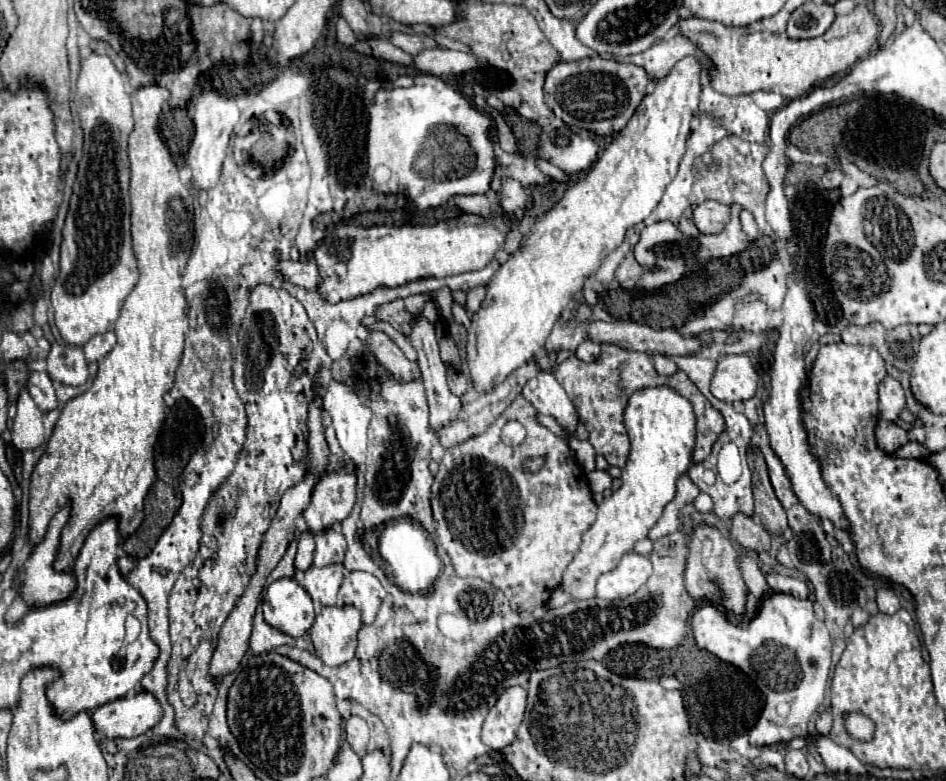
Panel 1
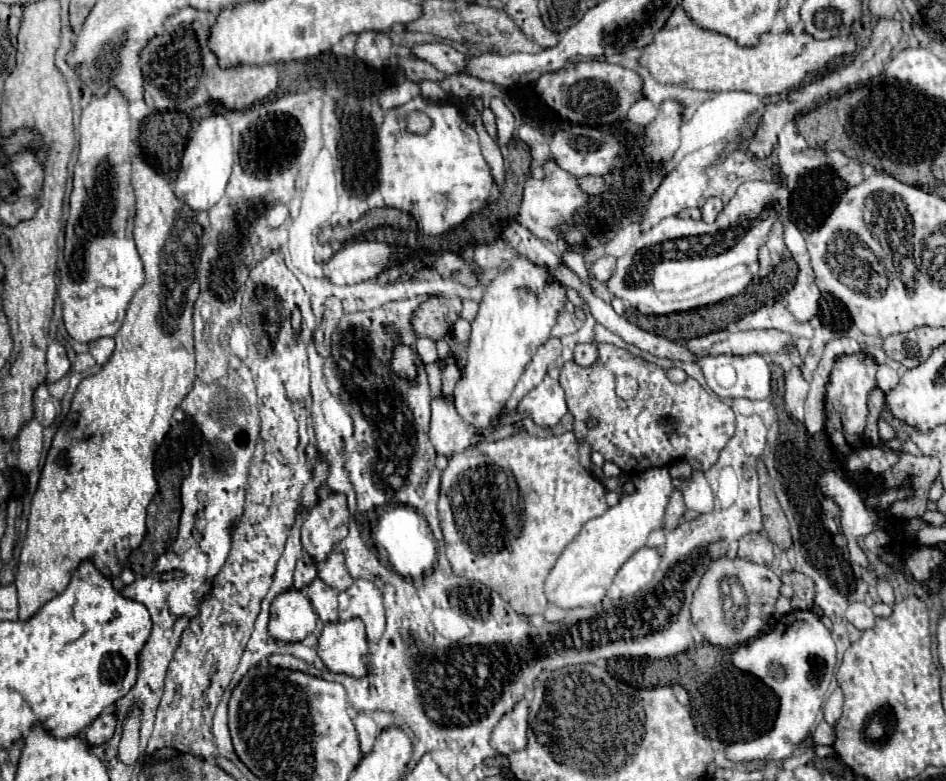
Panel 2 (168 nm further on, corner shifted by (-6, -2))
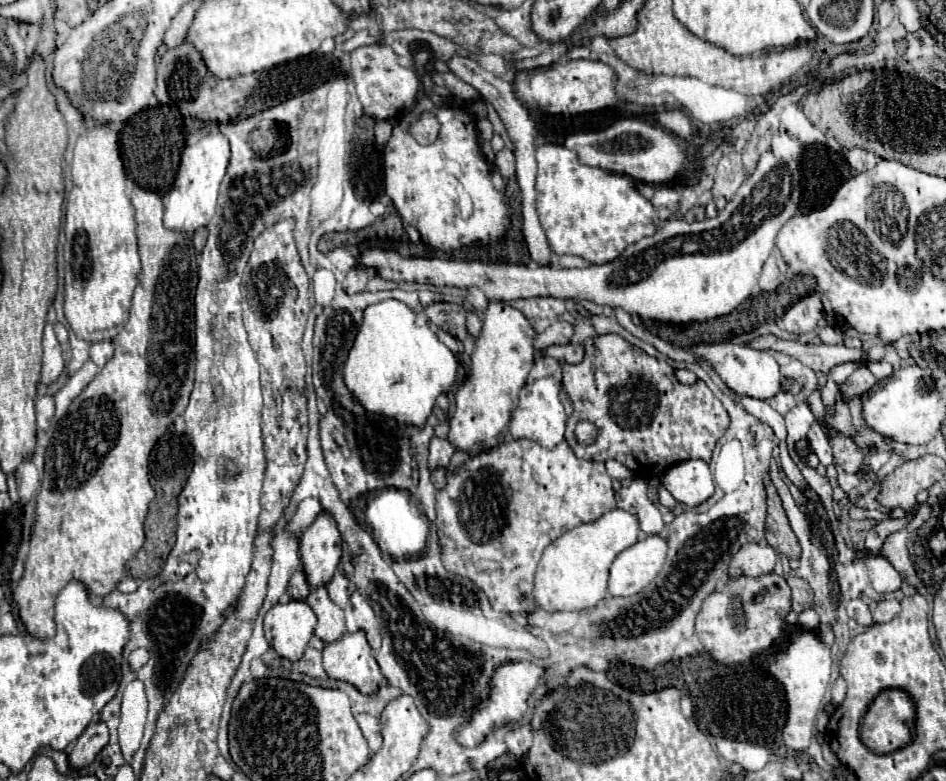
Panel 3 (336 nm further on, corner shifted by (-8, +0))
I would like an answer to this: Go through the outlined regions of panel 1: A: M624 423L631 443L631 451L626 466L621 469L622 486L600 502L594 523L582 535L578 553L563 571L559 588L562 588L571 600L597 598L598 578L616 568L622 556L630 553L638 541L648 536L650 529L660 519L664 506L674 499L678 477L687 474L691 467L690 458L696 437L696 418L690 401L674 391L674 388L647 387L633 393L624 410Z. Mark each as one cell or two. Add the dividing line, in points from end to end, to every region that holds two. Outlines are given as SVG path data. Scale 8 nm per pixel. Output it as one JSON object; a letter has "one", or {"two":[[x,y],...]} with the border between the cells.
{"A":"one"}

